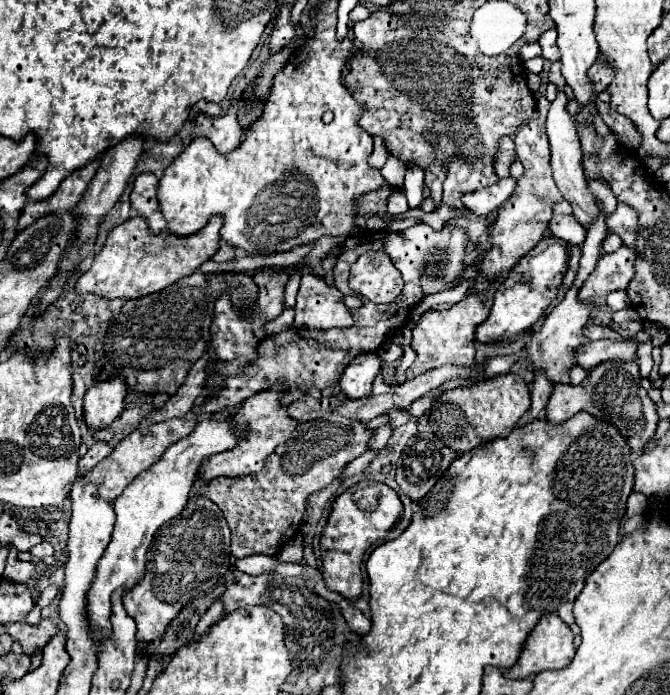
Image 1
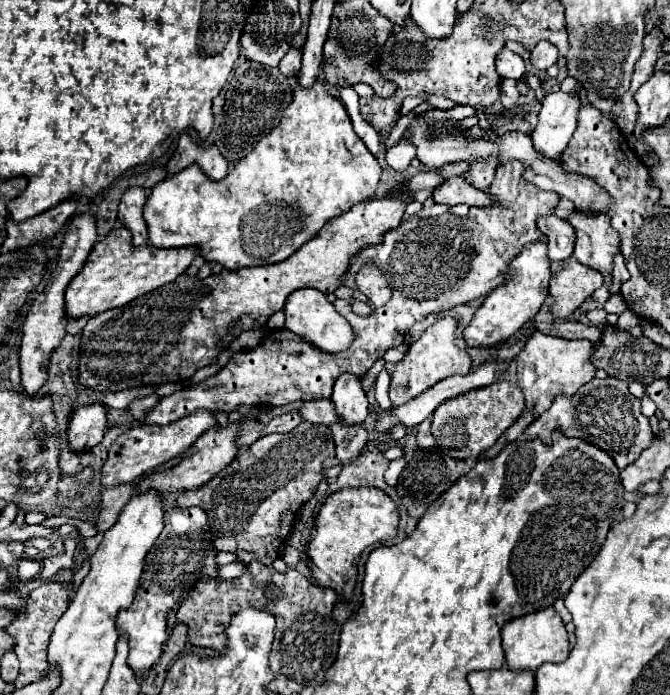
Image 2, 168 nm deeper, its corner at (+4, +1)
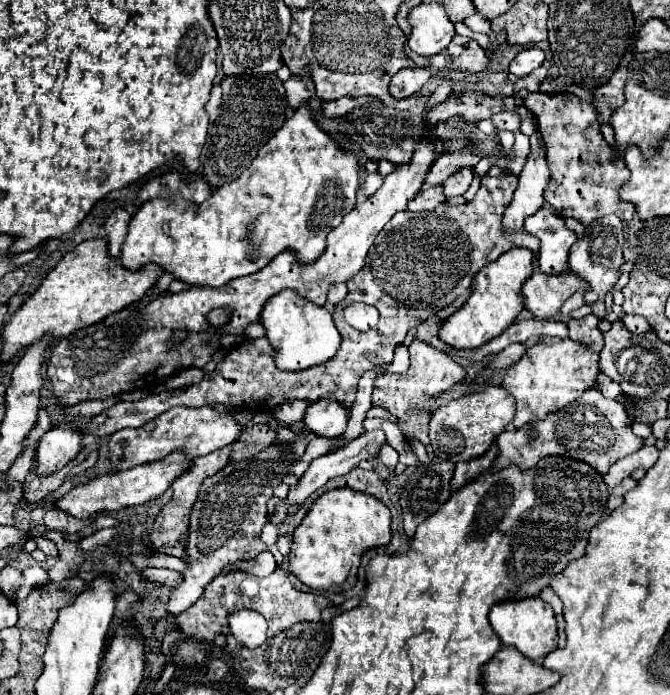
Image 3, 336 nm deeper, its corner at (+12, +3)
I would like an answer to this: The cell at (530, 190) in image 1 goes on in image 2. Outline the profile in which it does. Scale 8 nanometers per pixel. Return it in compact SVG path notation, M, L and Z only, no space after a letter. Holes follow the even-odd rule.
M520 161L504 163L496 169L488 191L494 197L492 207L470 207L466 217L444 213L440 217L420 219L418 215L410 215L406 221L402 221L400 227L384 235L382 245L368 247L364 261L352 261L352 267L344 277L344 285L354 289L354 297L360 299L360 291L354 283L356 273L368 261L374 261L384 271L392 289L392 297L386 305L374 309L370 317L356 317L351 309L352 301L336 299L334 307L344 317L348 317L348 323L354 331L354 343L348 351L344 351L344 355L316 351L302 339L296 339L296 335L290 331L276 329L254 349L234 353L226 367L220 369L220 373L214 377L162 397L154 409L148 411L142 423L166 425L194 413L196 409L230 413L240 405L278 407L294 401L328 399L334 381L342 373L352 373L356 377L366 375L374 361L384 357L388 349L400 345L398 335L402 337L408 333L414 323L424 321L430 313L448 311L456 305L484 297L504 281L510 261L522 251L522 247L542 239L542 233L536 227L536 219L554 213L558 203L556 193L540 191L536 185L524 181L522 171L524 165Z

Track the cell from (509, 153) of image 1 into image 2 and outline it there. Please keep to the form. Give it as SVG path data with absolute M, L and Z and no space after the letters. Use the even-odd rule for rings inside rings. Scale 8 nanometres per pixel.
M482 159L482 161L472 161L470 169L464 173L464 181L470 183L472 187L480 189L480 191L488 191L490 183L494 179L494 171L496 171L498 163L494 159Z

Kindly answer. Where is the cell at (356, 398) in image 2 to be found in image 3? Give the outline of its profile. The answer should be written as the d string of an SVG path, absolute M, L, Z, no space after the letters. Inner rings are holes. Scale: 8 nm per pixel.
M322 397L314 401L304 417L308 431L322 437L340 437L348 425L348 407L332 397Z

